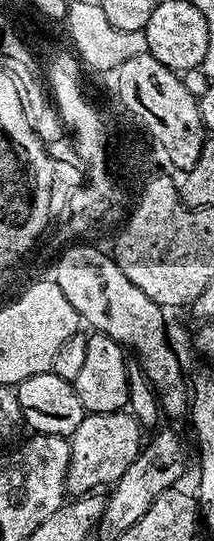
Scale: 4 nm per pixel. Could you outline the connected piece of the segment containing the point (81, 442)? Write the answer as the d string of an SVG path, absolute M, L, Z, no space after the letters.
M125 410L86 413L79 428L75 428L69 438L71 460L67 464L66 491L73 496L84 496L100 491L100 486L112 487L140 454L143 445L141 435L143 429L140 423Z

